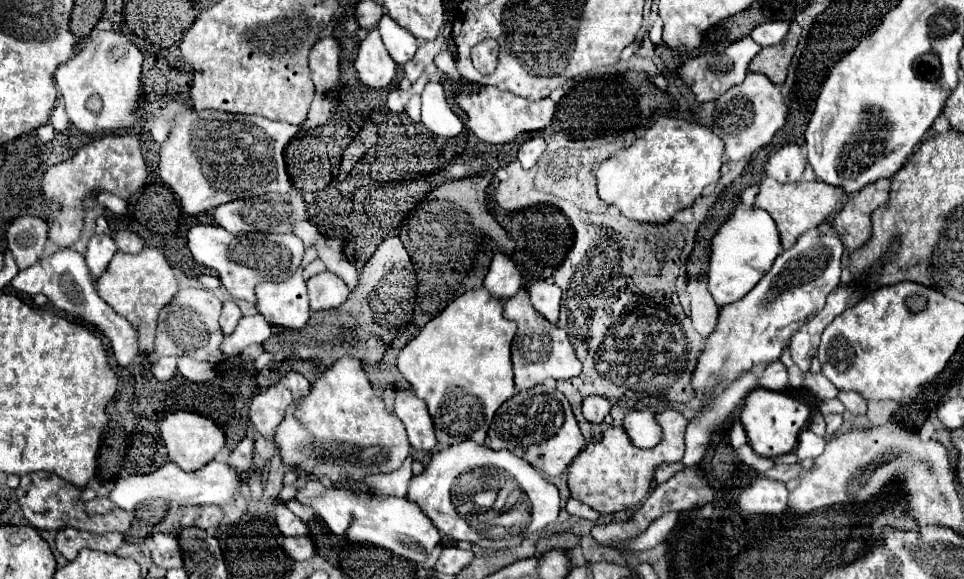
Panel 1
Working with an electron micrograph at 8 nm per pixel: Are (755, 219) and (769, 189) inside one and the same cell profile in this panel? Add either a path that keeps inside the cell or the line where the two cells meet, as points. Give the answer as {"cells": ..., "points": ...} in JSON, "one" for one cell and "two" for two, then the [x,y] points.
{"cells":"two","points":[[759,185],[755,207],[766,210],[774,219],[774,222],[776,222],[783,250]]}

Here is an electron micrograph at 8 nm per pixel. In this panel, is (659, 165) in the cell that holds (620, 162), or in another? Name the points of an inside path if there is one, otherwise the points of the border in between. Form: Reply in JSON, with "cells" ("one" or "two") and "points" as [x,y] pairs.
{"cells":"one","points":[[639,170]]}

